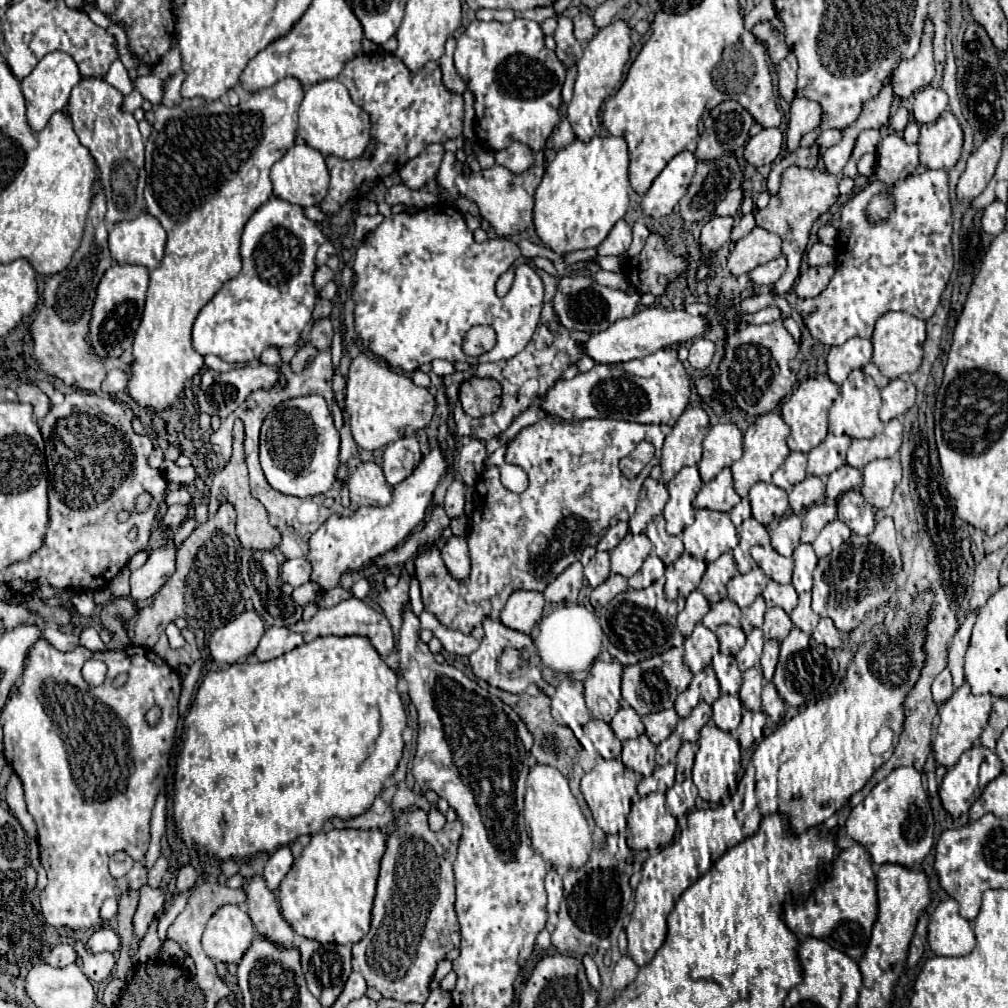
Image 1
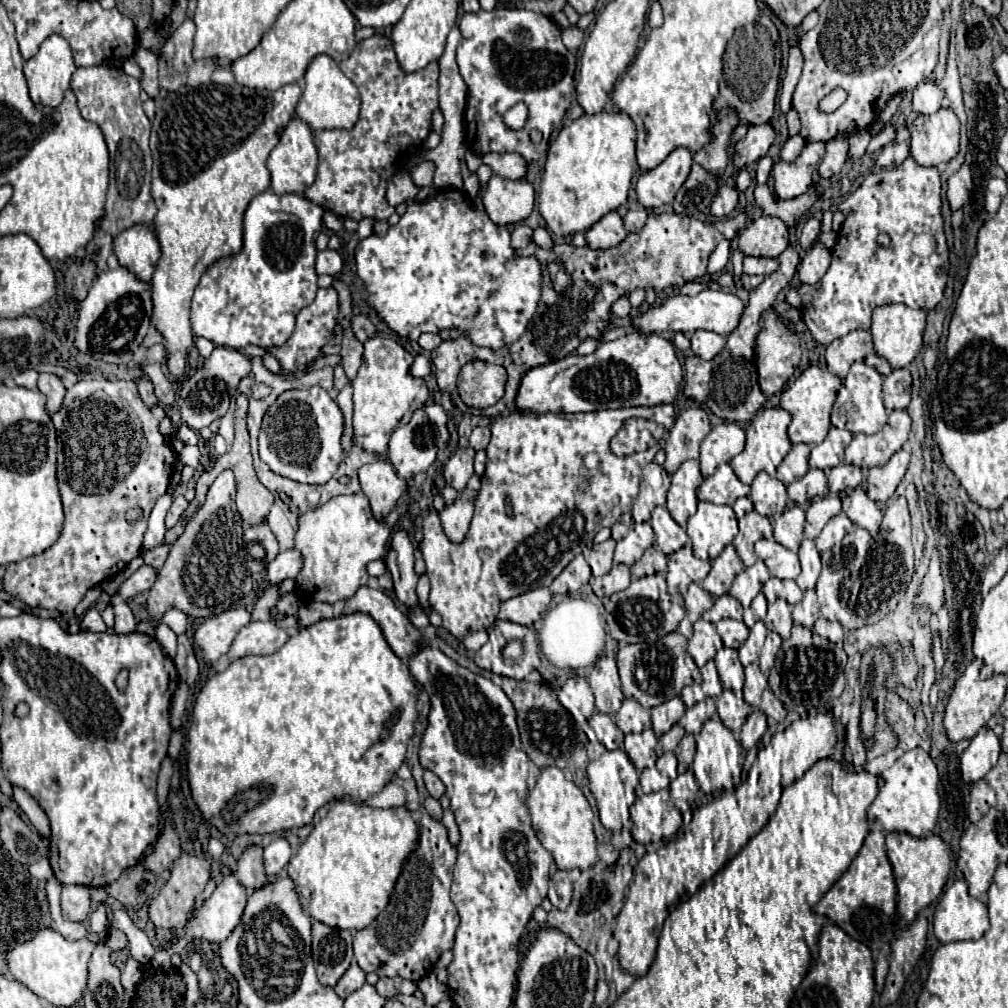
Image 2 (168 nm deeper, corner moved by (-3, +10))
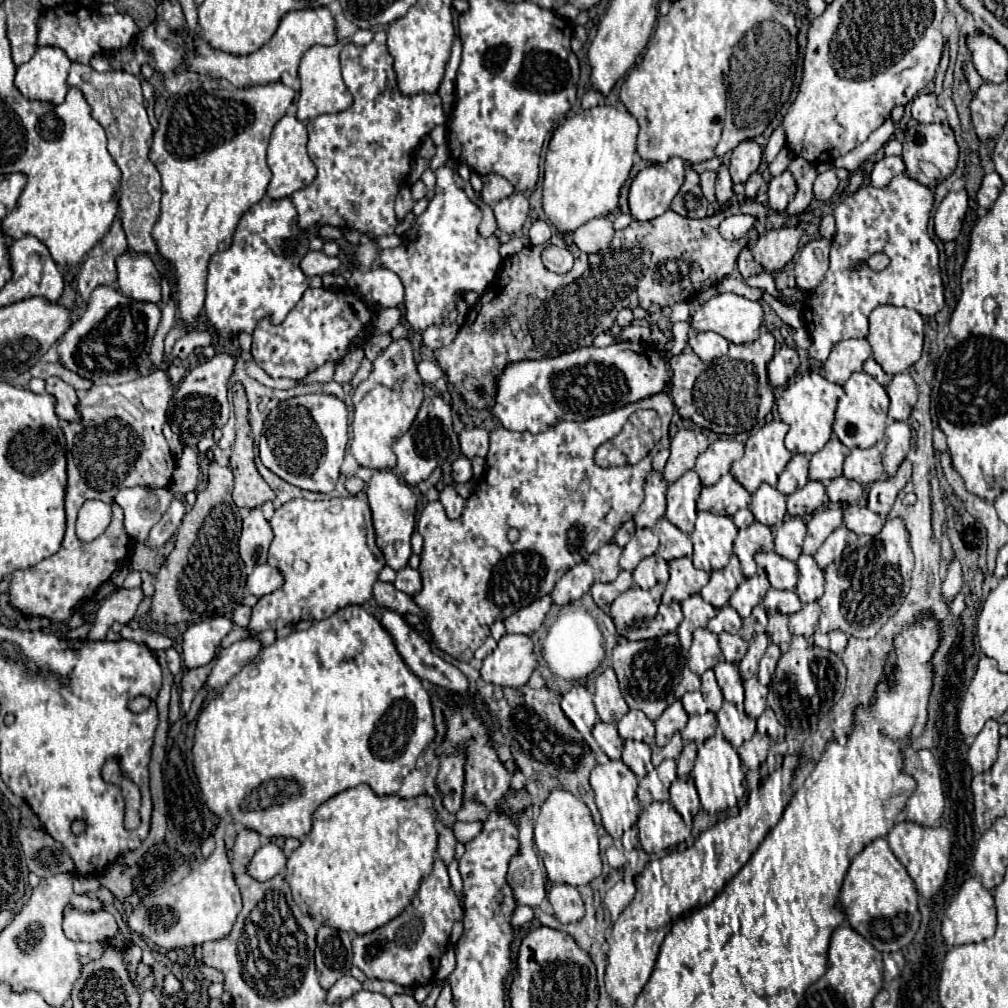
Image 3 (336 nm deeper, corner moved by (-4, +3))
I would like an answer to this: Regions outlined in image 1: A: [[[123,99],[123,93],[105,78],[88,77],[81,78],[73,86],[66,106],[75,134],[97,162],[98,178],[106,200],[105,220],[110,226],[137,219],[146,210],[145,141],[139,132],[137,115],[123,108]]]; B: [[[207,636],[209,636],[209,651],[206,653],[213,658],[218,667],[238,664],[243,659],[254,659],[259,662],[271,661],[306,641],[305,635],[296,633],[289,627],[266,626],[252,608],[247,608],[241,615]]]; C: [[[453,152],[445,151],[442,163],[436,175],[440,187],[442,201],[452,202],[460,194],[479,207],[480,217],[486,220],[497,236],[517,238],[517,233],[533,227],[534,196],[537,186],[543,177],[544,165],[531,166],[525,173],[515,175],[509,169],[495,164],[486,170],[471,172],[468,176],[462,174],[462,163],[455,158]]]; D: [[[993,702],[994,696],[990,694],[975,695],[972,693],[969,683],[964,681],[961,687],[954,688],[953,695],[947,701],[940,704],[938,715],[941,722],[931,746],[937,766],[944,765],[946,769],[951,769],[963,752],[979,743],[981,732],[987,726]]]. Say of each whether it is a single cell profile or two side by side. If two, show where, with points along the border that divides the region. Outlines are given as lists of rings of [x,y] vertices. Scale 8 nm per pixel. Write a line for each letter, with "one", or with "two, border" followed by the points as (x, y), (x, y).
A: one
B: two, border (266, 626), (252, 650), (252, 658)
C: one
D: one

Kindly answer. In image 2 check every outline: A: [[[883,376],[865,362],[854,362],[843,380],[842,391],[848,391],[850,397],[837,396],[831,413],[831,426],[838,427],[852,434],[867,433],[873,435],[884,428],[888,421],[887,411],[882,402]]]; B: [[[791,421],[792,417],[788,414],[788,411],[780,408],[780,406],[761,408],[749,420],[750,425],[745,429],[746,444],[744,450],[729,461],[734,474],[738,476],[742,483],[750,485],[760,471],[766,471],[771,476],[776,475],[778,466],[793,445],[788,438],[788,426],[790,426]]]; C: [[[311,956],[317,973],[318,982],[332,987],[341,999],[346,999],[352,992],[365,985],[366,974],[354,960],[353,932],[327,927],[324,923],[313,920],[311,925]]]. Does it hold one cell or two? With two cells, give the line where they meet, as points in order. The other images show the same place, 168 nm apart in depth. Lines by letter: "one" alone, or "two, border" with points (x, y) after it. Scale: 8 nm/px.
A: one
B: one
C: two, border (353, 959), (342, 974), (333, 988)

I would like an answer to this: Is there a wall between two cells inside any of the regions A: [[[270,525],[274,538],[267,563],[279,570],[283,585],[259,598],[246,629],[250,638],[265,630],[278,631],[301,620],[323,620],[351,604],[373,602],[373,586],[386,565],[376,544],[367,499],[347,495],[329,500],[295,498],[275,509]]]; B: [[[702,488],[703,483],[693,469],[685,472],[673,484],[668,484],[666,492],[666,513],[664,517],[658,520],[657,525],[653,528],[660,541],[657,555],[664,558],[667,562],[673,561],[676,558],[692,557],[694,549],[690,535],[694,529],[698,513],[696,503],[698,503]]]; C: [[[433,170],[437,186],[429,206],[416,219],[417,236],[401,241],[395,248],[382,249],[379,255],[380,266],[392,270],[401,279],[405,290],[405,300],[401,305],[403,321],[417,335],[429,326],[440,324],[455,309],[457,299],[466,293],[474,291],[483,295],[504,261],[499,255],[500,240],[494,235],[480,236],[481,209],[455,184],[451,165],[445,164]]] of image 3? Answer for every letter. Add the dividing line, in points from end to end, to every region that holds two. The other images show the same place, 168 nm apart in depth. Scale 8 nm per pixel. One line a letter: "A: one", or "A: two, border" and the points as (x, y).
A: one
B: two, border (663, 517), (676, 525), (689, 535)
C: one

